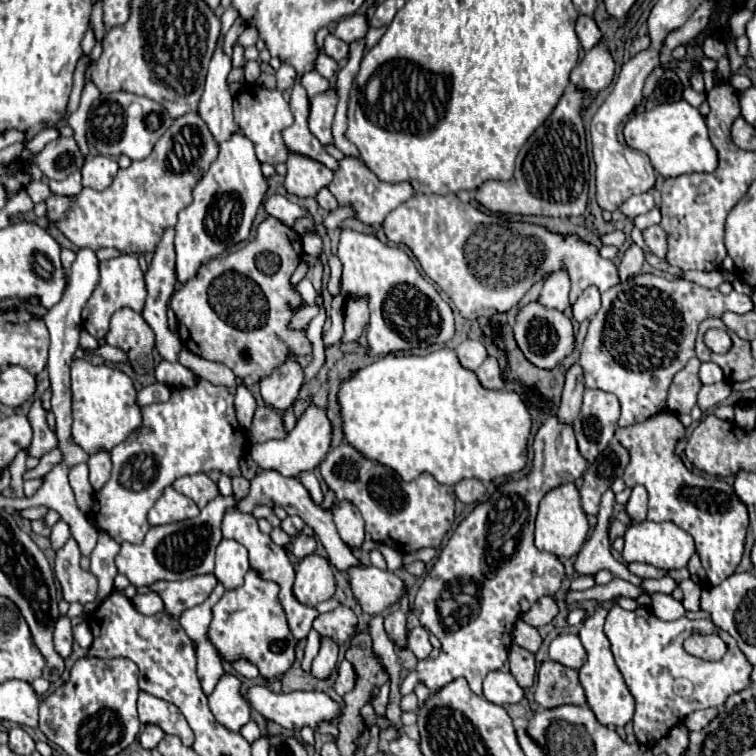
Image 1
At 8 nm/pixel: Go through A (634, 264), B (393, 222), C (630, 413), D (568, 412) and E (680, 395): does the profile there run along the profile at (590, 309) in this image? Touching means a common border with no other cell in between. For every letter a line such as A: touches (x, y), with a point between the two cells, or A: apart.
A: apart
B: touches (585, 289)
C: touches (599, 309)
D: apart
E: apart

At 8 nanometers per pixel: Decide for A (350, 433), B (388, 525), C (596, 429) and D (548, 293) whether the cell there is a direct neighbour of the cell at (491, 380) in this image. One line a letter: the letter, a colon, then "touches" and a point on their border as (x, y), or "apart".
A: touches (483, 386)
B: apart
C: apart
D: apart

